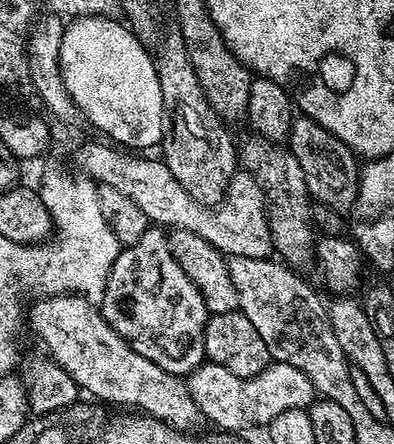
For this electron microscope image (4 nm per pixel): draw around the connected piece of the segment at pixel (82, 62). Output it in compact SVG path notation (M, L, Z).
M77 16L61 40L62 82L92 128L105 132L111 143L144 154L148 124L163 125L166 115L162 86L154 62L131 27L111 16Z

